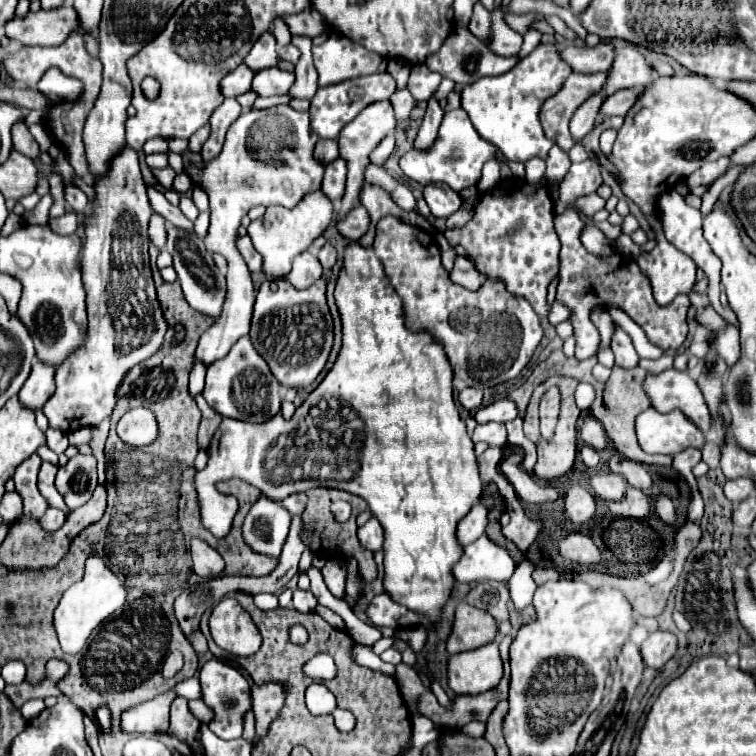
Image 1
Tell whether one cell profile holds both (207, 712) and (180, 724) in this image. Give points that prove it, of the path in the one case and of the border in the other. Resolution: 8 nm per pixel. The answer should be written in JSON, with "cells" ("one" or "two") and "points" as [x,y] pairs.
{"cells":"two","points":[[190,700],[190,710],[197,716],[197,719],[199,719],[199,721],[202,723]]}

